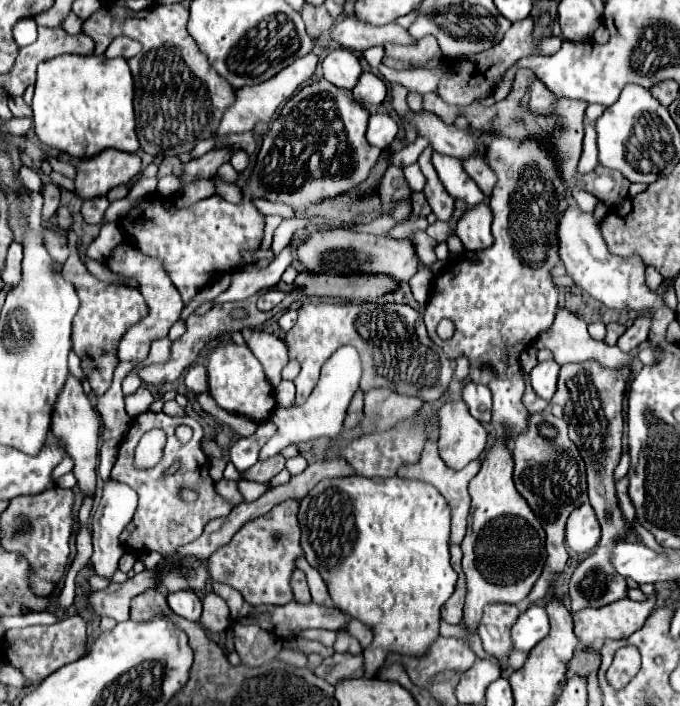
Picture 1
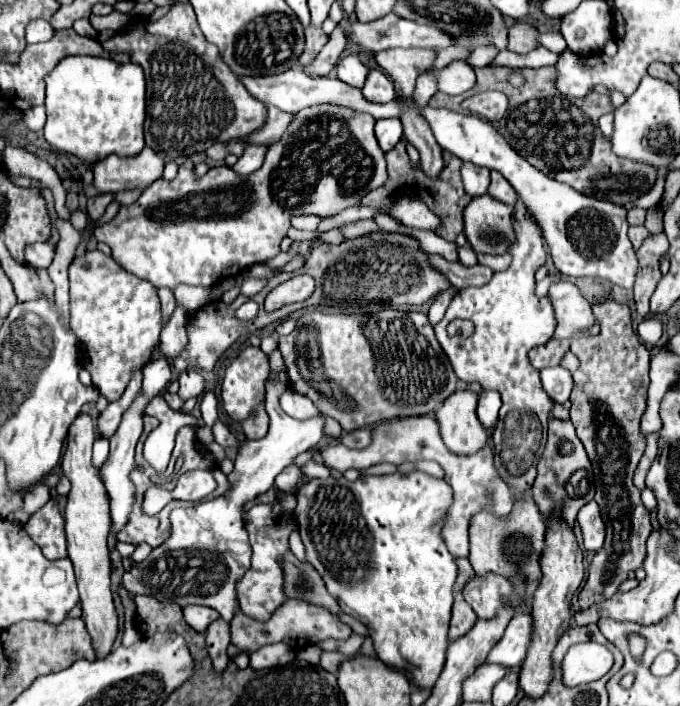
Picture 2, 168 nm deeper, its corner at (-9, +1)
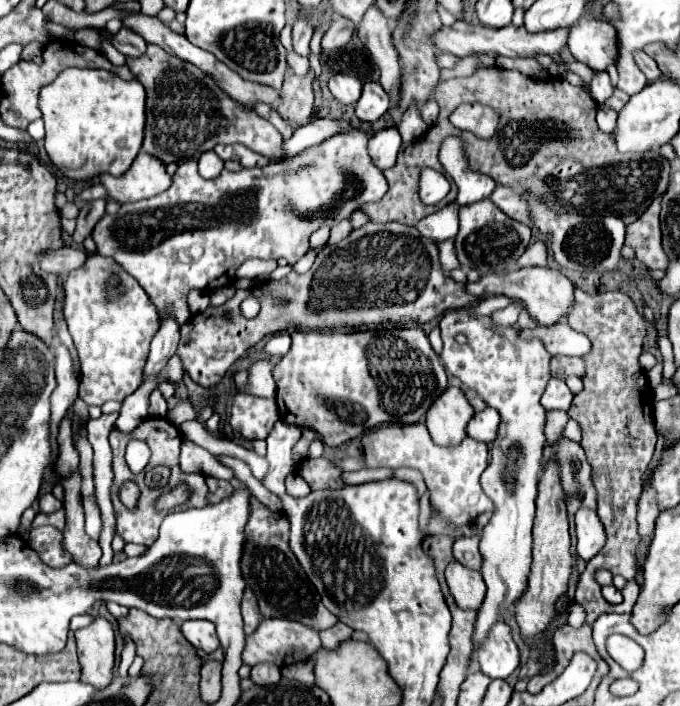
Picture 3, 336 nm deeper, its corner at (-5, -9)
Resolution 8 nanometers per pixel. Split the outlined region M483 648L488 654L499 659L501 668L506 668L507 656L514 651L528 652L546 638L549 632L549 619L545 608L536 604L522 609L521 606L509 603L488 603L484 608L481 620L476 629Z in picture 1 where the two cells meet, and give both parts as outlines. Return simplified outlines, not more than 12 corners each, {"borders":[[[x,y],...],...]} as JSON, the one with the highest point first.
{"borders":[[[488,603],[476,632],[506,668],[511,629],[522,607]],[[536,604],[513,623],[514,651],[528,652],[546,638],[549,619]]]}

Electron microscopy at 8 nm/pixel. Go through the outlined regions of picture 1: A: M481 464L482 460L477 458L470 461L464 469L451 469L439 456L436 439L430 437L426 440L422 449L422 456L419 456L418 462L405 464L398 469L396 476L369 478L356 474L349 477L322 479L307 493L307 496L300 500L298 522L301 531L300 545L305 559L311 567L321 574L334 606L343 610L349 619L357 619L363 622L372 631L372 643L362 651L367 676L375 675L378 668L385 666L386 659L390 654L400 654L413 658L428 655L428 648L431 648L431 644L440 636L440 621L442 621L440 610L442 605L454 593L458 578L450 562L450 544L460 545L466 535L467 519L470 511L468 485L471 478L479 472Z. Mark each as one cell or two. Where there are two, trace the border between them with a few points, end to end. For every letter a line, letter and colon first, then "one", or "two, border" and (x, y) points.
A: two, border (396, 476), (430, 482), (444, 498), (450, 510), (448, 541), (450, 543)

